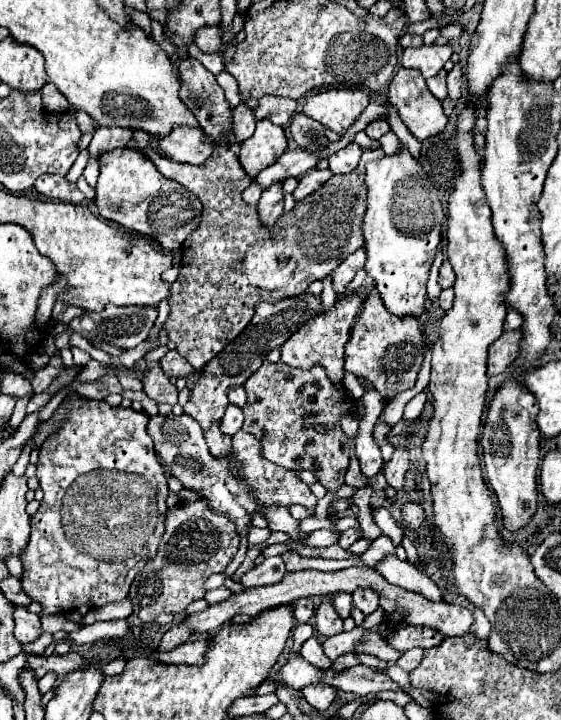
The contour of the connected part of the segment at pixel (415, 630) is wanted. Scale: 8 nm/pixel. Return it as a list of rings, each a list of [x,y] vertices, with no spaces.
[[[404,625],[400,627],[392,639],[388,639],[388,645],[398,651],[408,651],[412,647],[432,649],[438,647],[444,641],[444,635],[432,627],[416,627],[416,625]]]

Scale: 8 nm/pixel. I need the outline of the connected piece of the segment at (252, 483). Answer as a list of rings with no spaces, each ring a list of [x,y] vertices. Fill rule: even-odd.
[[[156,415],[148,419],[148,435],[154,441],[156,455],[170,467],[170,473],[182,481],[186,489],[200,491],[200,497],[208,501],[212,511],[224,513],[238,529],[250,527],[250,515],[258,511],[258,503],[262,505],[304,505],[316,507],[316,497],[310,487],[296,477],[296,471],[278,467],[268,463],[260,453],[260,441],[248,435],[246,431],[238,431],[232,437],[234,455],[242,463],[240,471],[232,471],[226,461],[214,459],[204,443],[204,435],[200,425],[188,415]]]

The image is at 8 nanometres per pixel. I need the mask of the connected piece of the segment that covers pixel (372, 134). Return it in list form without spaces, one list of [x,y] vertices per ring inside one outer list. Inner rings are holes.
[[[374,121],[374,123],[370,123],[366,127],[366,135],[370,139],[380,139],[388,129],[390,129],[390,123],[388,121]]]

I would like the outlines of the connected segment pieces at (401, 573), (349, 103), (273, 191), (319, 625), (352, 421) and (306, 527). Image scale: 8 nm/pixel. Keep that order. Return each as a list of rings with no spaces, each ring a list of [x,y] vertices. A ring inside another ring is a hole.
[[[386,555],[374,569],[392,585],[420,593],[430,601],[442,601],[442,593],[434,581],[426,573],[420,573],[410,561],[400,561],[396,555]]]
[[[328,89],[306,99],[304,115],[342,135],[356,121],[360,111],[366,109],[368,101],[370,91],[364,89]]]
[[[274,183],[272,187],[262,191],[262,197],[258,201],[258,213],[260,221],[264,225],[272,225],[280,215],[282,215],[282,203],[284,203],[284,193],[282,193],[282,183]]]
[[[324,601],[316,613],[314,613],[314,629],[324,637],[332,637],[332,635],[338,635],[342,633],[342,619],[340,615],[336,615],[334,607],[332,607],[332,601]]]
[[[346,415],[341,419],[341,427],[347,436],[354,438],[358,433],[359,421],[352,415]]]
[[[310,516],[300,521],[300,531],[303,533],[311,533],[315,530],[328,529],[331,527],[332,525],[330,525],[327,518],[318,519],[315,516]]]

